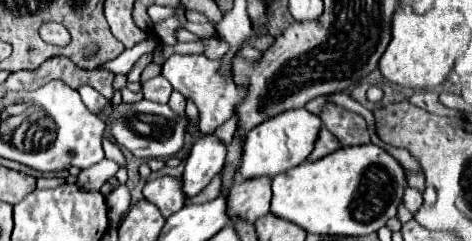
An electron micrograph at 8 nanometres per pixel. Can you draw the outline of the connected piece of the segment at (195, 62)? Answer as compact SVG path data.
M173 54L165 64L161 66L161 74L169 80L173 90L181 92L185 98L193 100L195 106L199 108L199 128L201 132L213 132L217 126L221 126L225 120L229 120L239 102L247 96L247 84L237 84L233 82L233 70L225 72L225 68L233 68L233 60L225 58L207 58L205 54Z

